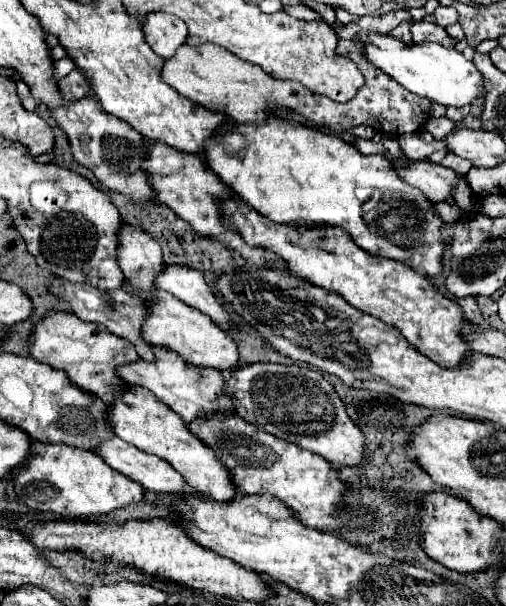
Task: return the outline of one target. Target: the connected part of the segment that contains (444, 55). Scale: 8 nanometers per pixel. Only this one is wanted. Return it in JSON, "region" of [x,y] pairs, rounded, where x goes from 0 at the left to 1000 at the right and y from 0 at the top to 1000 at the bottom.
{"region":[[[717,56],[709,69],[717,73],[717,83],[729,102],[737,102],[749,116],[769,122],[781,135],[789,135],[796,145],[804,145],[808,152],[824,158],[836,158],[875,175],[899,175],[899,178],[915,178],[958,158],[955,122],[947,122],[939,106],[903,83],[879,79],[860,69],[800,76],[796,69],[765,56],[761,59],[757,56]]]}

